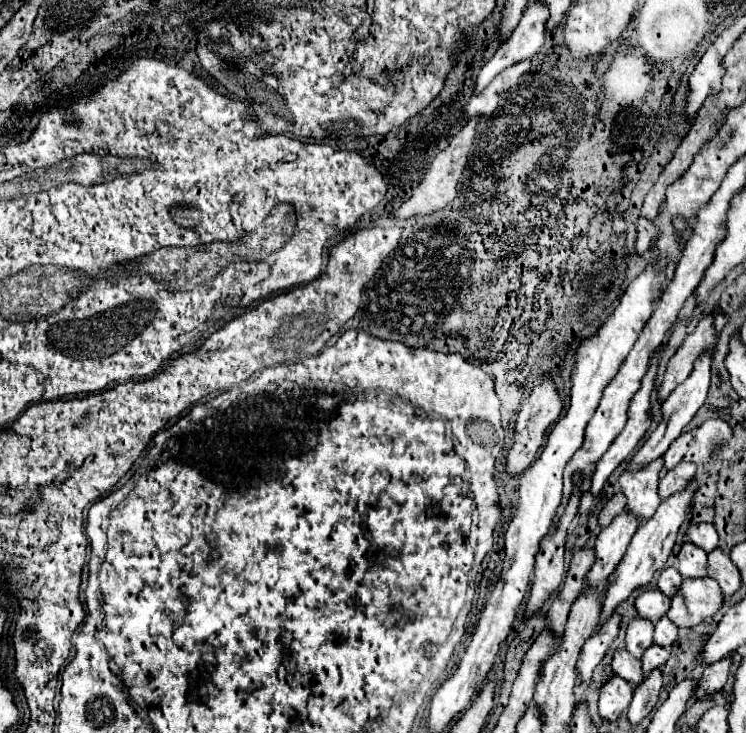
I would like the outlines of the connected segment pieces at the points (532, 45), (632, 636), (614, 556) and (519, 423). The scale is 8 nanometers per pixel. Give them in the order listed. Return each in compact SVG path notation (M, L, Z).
M534 1L526 7L512 35L498 47L494 57L482 67L476 81L476 93L480 93L500 71L510 67L512 63L534 57L534 53L544 45L546 21L548 21L548 5L544 1Z
M632 619L632 623L626 629L626 649L634 655L634 657L642 657L642 653L654 645L652 641L652 633L654 633L654 625L650 619Z
M622 511L618 517L612 519L608 527L600 531L596 537L596 563L588 571L586 585L590 587L604 587L608 583L608 575L616 569L616 563L624 557L624 551L628 549L628 543L632 535L636 533L636 527L642 521L636 519L630 511Z
M544 381L542 385L534 387L530 397L524 401L518 417L516 417L516 425L514 425L514 443L506 455L506 475L508 477L516 477L520 475L526 467L530 467L536 459L538 449L544 445L544 437L548 427L552 427L562 411L562 401L560 395L554 387L554 381Z

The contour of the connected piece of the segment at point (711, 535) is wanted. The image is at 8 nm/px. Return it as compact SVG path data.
M698 523L686 529L686 537L690 543L702 547L704 551L712 551L718 547L718 533L712 523Z

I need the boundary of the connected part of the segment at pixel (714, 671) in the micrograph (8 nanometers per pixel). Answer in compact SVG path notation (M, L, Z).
M730 657L728 659L722 659L718 663L712 663L704 669L702 677L700 677L700 685L698 685L698 691L696 691L696 699L700 699L702 695L708 695L708 693L714 693L714 691L720 691L728 679L728 669L730 669Z

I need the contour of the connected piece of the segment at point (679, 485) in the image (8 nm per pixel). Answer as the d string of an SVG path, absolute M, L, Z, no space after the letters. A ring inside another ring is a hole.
M680 463L680 467L674 467L672 471L666 471L660 479L658 495L662 499L668 499L668 495L684 489L686 483L696 477L696 471L698 471L698 467L694 463Z

